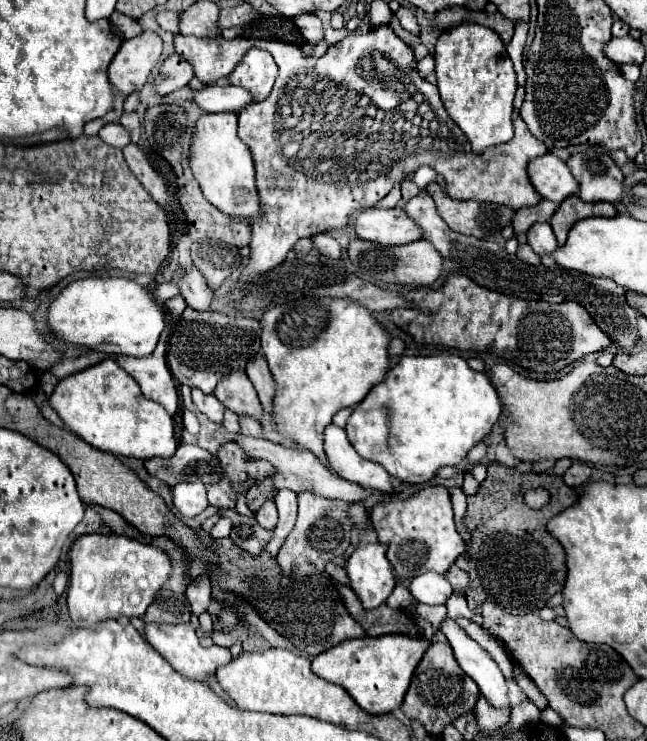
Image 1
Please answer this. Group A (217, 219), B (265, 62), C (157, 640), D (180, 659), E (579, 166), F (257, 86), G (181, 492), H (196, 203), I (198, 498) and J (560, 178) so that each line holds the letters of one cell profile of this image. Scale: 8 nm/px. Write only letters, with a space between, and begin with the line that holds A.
A H
B F
C D
E
G I
J

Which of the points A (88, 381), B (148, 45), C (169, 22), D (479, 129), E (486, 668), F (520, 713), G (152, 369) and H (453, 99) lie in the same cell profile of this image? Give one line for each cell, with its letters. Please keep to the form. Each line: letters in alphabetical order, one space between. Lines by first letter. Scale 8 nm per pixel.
A
B
C
D H
E
F
G

